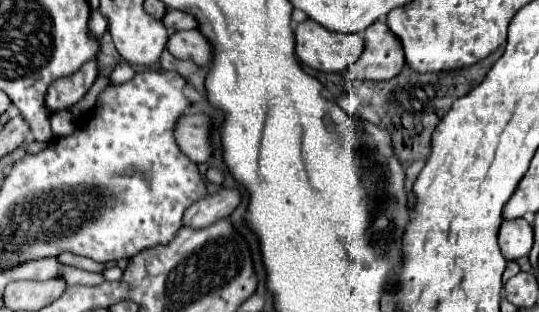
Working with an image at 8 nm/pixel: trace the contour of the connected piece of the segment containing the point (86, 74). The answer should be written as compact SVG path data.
M86 62L86 66L78 70L78 74L72 74L70 78L60 78L58 82L54 82L46 94L48 112L54 114L60 110L68 110L90 90L96 76L98 76L96 62Z

